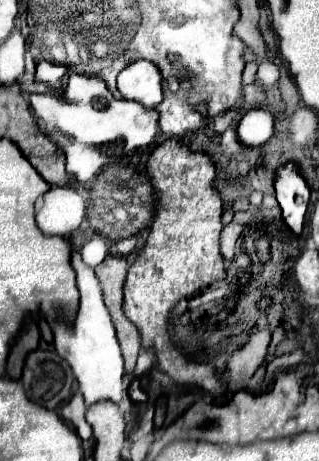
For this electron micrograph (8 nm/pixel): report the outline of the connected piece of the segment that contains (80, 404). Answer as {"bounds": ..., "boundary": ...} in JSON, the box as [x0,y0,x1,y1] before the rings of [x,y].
{"bounds":[59,392,93,442],"boundary":[[[79,392],[73,394],[73,398],[71,398],[65,406],[59,408],[59,414],[61,414],[67,422],[73,424],[75,432],[79,434],[79,438],[81,438],[83,442],[87,442],[87,440],[93,436],[91,426],[89,426],[87,420],[85,420],[85,412],[87,412],[87,406],[85,406],[85,402],[81,400],[81,394],[79,394]]]}

